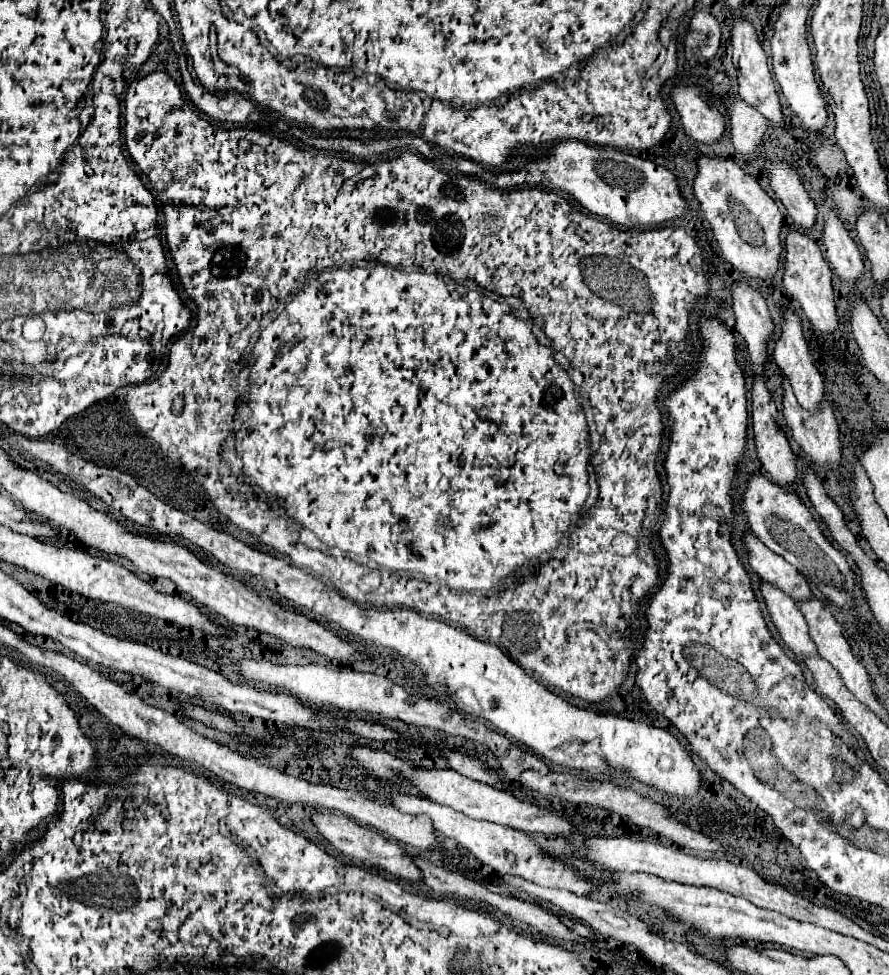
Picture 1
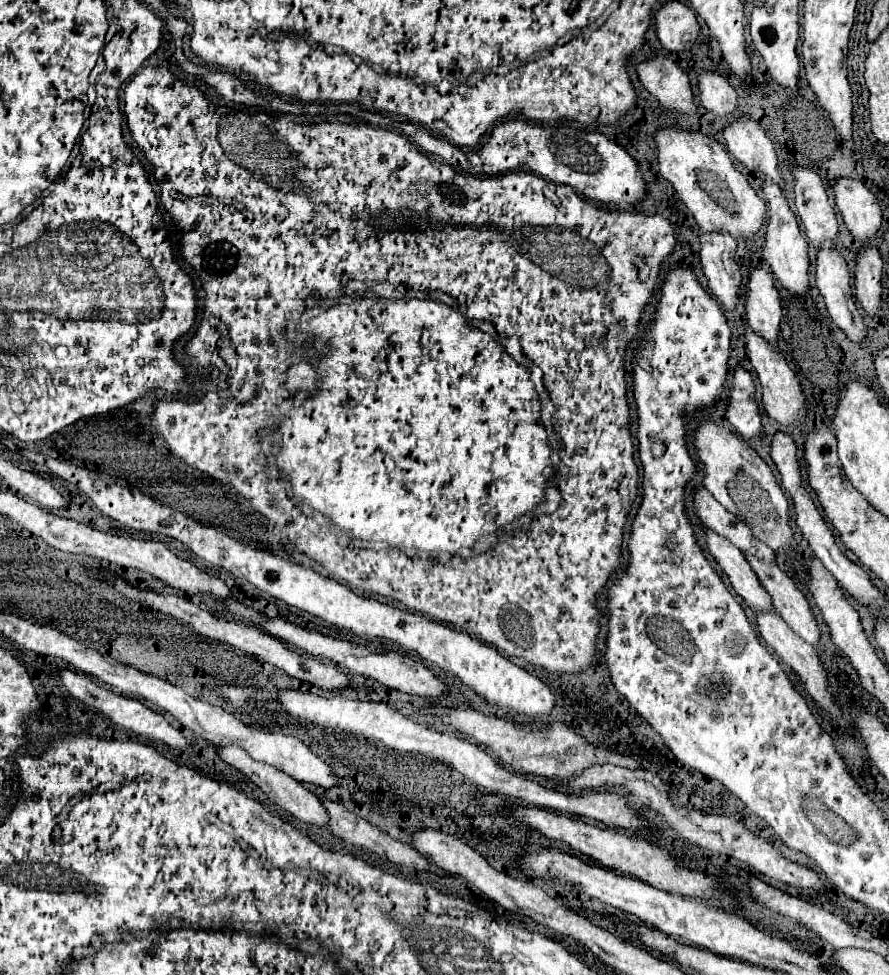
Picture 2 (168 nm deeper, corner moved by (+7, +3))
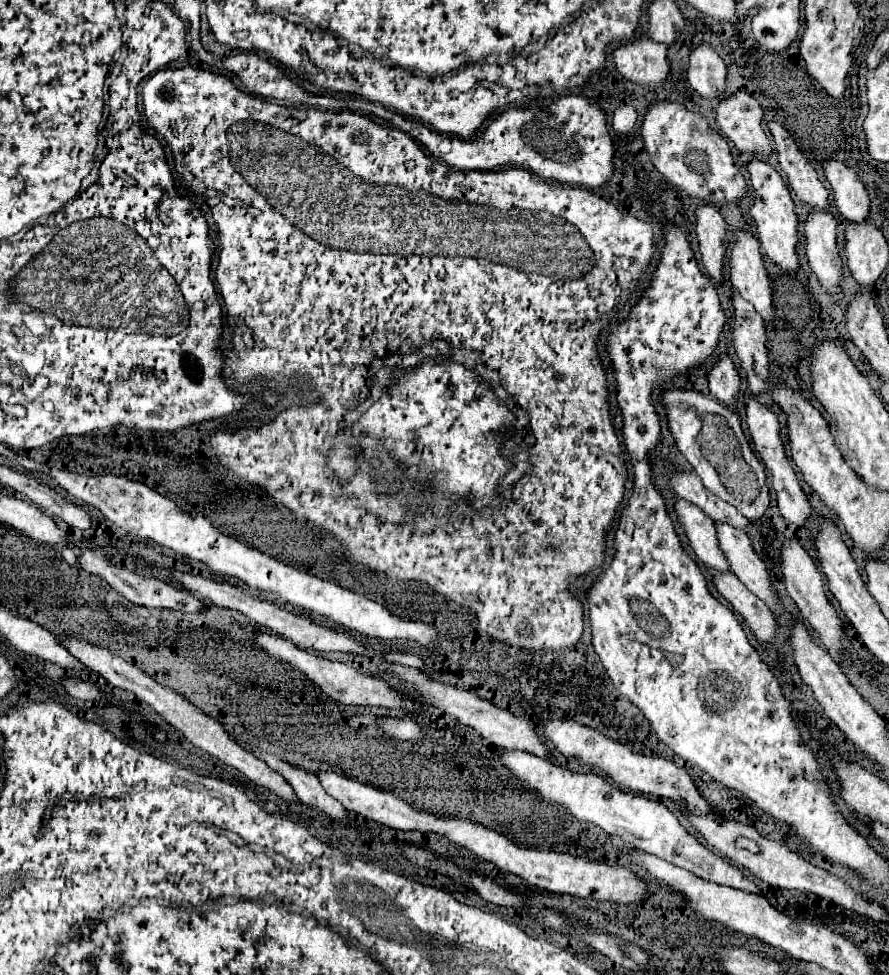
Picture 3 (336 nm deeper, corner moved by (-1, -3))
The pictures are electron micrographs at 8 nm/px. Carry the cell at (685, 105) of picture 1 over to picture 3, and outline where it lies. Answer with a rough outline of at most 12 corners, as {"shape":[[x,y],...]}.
{"shape":[[638,38],[612,52],[616,70],[638,84],[664,84],[666,44]]}

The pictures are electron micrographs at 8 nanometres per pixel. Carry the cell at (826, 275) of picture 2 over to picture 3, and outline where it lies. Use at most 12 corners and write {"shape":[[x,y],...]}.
{"shape":[[810,212],[804,238],[812,272],[840,298],[842,260],[832,212]]}

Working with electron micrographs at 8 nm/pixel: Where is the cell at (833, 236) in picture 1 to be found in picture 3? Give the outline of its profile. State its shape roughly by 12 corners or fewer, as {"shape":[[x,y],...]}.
{"shape":[[768,122],[790,188],[812,210],[828,210],[828,190],[791,134]]}

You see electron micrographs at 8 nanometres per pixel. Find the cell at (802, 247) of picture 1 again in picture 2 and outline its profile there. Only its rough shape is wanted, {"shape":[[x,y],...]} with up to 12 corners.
{"shape":[[764,178],[768,206],[764,260],[802,298],[810,256],[782,190]]}

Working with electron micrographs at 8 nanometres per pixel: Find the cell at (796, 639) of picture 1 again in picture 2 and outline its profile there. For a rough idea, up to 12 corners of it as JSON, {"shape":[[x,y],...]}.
{"shape":[[706,528],[708,550],[736,594],[756,612],[774,610],[746,556]]}

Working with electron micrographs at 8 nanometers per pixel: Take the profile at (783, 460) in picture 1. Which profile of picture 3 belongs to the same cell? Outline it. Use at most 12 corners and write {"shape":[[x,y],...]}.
{"shape":[[728,356],[708,370],[708,390],[716,400],[734,406],[740,376]]}

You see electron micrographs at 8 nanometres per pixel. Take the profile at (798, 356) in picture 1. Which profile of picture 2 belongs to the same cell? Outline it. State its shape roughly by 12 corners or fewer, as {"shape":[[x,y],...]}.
{"shape":[[752,270],[746,318],[776,350],[782,300],[772,274]]}

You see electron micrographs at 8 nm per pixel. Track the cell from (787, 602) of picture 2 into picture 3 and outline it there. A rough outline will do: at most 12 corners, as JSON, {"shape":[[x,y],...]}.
{"shape":[[714,522],[730,572],[776,616],[786,614],[746,532]]}

